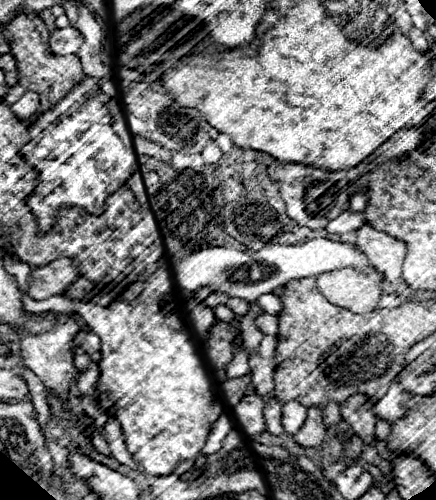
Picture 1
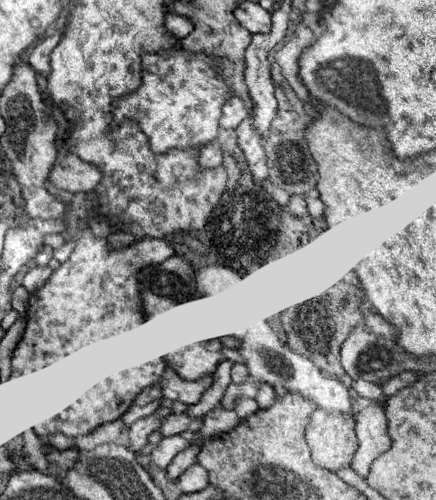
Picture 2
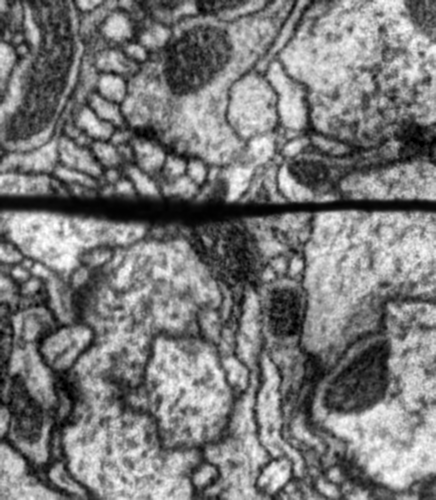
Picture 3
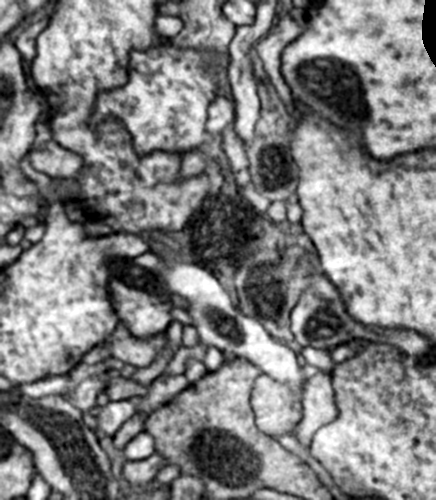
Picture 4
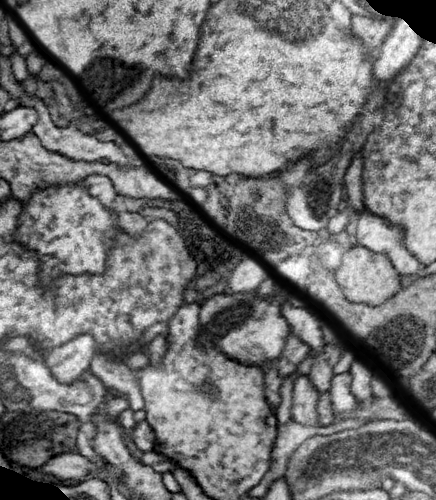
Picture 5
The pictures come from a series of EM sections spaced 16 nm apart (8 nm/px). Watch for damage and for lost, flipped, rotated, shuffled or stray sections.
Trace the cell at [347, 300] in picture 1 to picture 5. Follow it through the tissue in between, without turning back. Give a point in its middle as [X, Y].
[364, 276]

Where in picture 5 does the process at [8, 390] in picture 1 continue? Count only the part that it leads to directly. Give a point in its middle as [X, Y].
[73, 465]

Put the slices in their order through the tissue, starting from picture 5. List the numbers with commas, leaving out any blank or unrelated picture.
5, 3, 2, 4, 1

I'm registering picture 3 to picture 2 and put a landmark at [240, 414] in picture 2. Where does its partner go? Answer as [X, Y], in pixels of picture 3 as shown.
[169, 158]

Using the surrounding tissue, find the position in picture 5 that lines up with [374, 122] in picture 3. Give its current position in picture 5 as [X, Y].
[392, 144]

